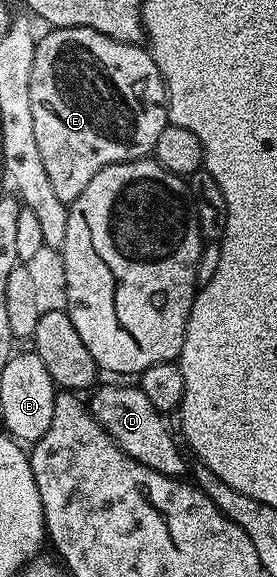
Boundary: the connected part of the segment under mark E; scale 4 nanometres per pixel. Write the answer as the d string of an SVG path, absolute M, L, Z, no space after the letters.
M53 27L45 32L45 35L41 34L37 38L34 63L30 69L30 109L34 116L34 138L38 141L38 153L42 153L42 165L46 165L46 177L50 177L50 185L54 185L54 193L58 193L63 203L71 205L78 197L78 193L82 193L82 189L90 185L94 173L106 169L106 165L143 159L155 152L156 142L158 136L162 134L162 129L170 126L168 93L164 90L164 79L160 76L158 65L152 59L151 51L143 46L114 41L89 27Z

